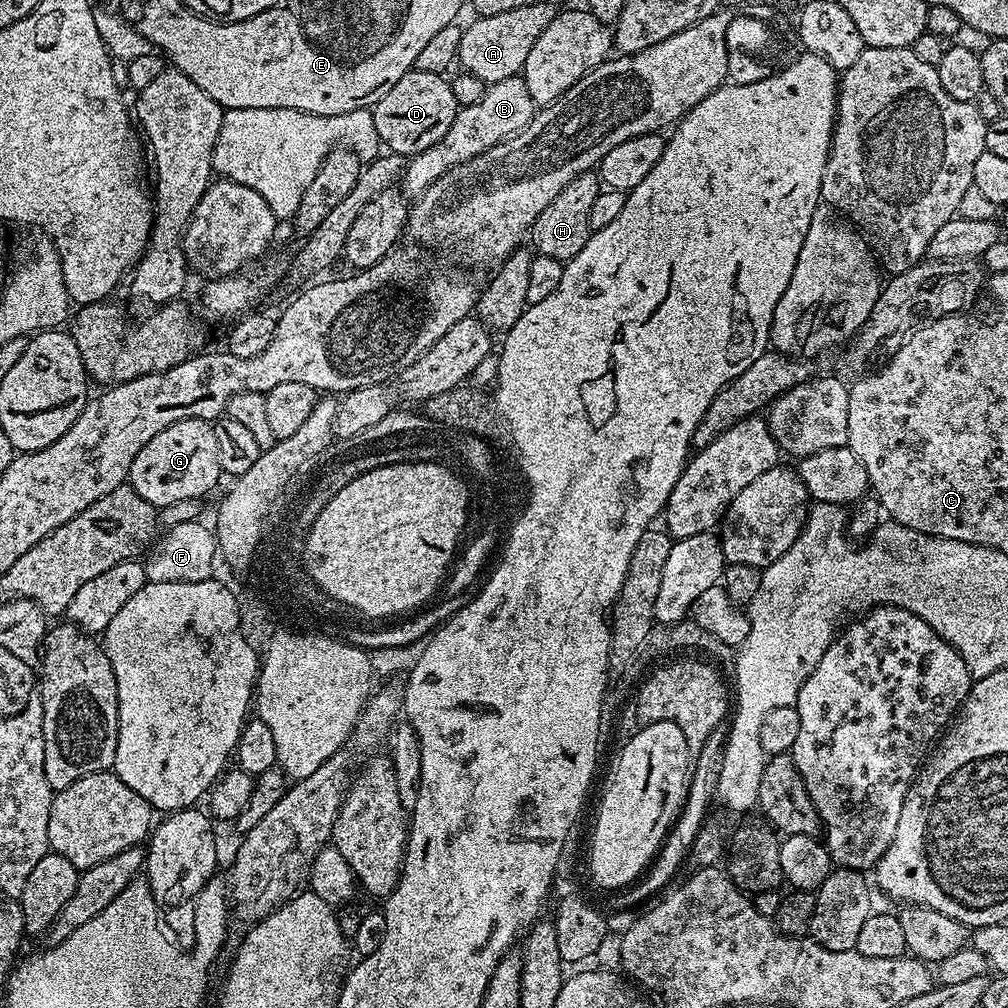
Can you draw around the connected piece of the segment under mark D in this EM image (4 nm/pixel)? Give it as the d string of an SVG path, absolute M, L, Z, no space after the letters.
M407 72L382 98L371 107L374 130L378 130L381 145L389 153L411 158L422 150L430 150L434 142L442 142L446 130L454 122L458 105L451 83L441 74Z

